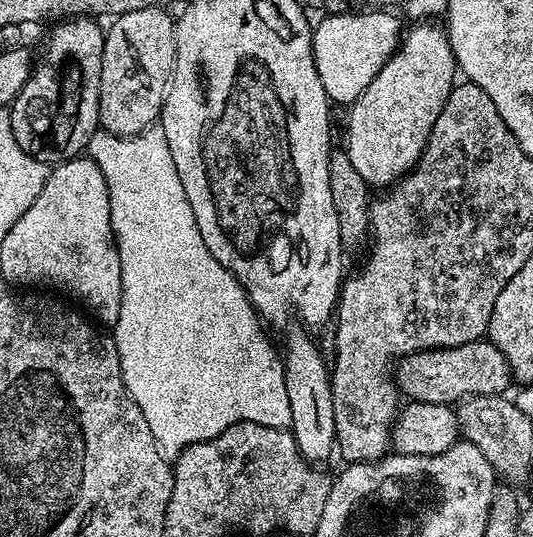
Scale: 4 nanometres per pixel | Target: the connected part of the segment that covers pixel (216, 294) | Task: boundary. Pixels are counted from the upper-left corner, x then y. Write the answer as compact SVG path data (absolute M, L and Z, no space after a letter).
M153 126L136 136L115 136L101 131L99 140L98 163L106 178L110 194L110 222L112 232L116 235L122 278L122 314L118 314L118 322L114 326L114 339L126 390L134 398L134 402L138 402L138 410L142 410L154 438L160 443L161 452L169 458L175 458L180 455L183 448L203 440L212 440L218 434L222 434L222 430L234 426L240 420L258 422L262 426L291 429L290 397L286 395L281 353L277 349L276 352L272 349L272 344L264 333L266 328L260 319L260 313L250 302L247 290L240 285L234 273L226 270L226 266L222 266L222 262L218 262L218 258L214 258L214 254L206 250L206 242L202 242L202 234L198 234L198 222L194 222L194 210L190 210L186 190L182 190L182 178L178 178L178 170L174 170L174 158L170 158L170 146L166 146L166 134L159 126Z

